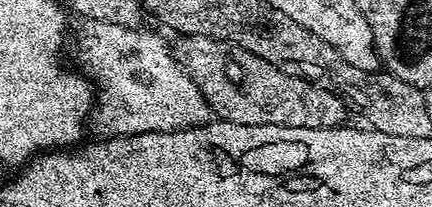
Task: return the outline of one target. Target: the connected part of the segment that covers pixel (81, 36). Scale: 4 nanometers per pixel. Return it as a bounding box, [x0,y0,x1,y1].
[77,19,212,138]

